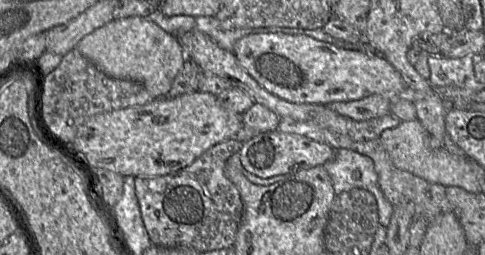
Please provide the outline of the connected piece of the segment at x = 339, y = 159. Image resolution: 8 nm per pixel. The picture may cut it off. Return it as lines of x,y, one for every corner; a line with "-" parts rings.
338,149
334,157
323,165
330,176
335,194
355,188
371,192
377,201
379,223
387,227
394,212
394,206
386,199
378,183
373,160
349,149

